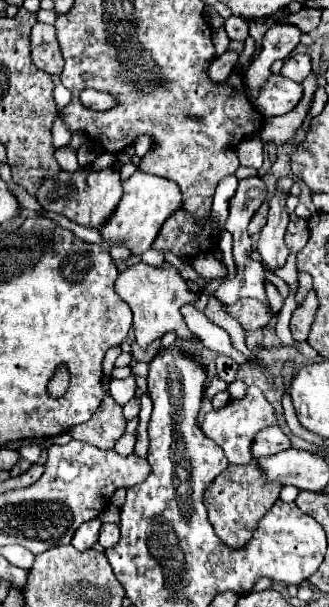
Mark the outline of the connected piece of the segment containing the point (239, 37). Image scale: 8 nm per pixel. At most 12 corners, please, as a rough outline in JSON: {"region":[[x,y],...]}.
{"region":[[238,16],[224,22],[224,30],[232,42],[248,38],[248,22]]}

